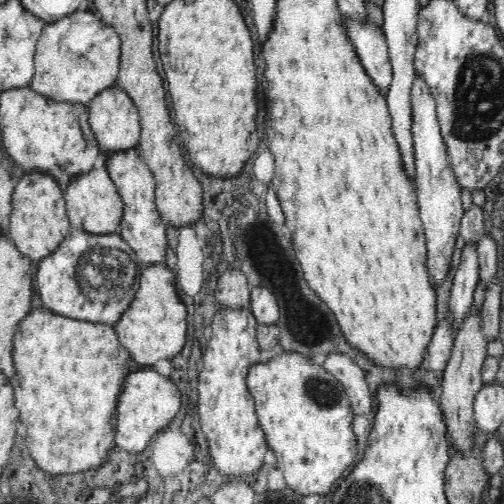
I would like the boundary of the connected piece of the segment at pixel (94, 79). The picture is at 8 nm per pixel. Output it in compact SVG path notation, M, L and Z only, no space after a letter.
M86 7L60 21L46 23L36 42L35 70L30 88L53 101L87 106L93 98L96 98L96 94L117 84L118 74L120 74L121 41L114 27L107 25Z

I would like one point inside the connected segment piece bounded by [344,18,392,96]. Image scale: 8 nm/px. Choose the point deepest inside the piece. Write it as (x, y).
(370, 44)

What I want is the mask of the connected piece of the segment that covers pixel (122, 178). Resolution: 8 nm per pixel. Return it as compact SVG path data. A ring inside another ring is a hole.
M137 148L114 156L104 157L101 154L103 164L107 166L108 175L118 189L118 194L124 203L124 214L118 233L128 242L141 266L153 266L164 264L168 238L166 237L166 224L155 203L156 181L150 167L144 162Z

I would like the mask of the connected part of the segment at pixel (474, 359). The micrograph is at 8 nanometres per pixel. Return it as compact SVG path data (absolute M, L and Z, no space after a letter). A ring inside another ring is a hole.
M469 308L468 314L461 320L460 328L455 332L455 340L450 360L442 372L442 394L440 406L446 423L446 432L452 437L453 446L460 451L470 446L470 438L473 436L475 418L473 415L473 402L477 392L483 386L481 375L482 365L487 357L488 340L483 333L483 318L481 311Z

